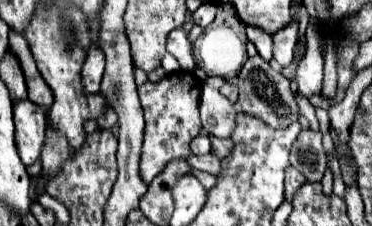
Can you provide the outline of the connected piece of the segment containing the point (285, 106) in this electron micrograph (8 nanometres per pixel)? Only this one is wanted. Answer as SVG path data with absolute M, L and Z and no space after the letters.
M259 55L249 57L239 73L239 109L243 113L249 113L263 123L267 123L271 129L285 129L287 125L295 123L299 117L299 107L295 103L295 95L291 91L289 79L285 79L281 73L273 71L273 67L261 59Z

